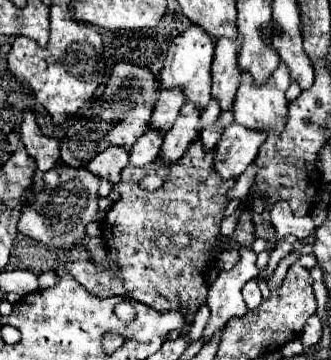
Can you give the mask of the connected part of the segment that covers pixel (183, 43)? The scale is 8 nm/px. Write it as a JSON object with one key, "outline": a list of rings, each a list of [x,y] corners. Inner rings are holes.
{"outline":[[[190,24],[182,34],[172,38],[172,42],[170,42],[168,56],[166,56],[164,66],[162,66],[160,74],[158,74],[162,88],[182,86],[184,94],[186,94],[186,98],[190,102],[206,106],[208,100],[210,100],[210,84],[212,84],[212,76],[210,76],[212,56],[214,56],[214,40],[212,40],[212,36],[208,36],[202,28],[196,28],[196,24]]]}

